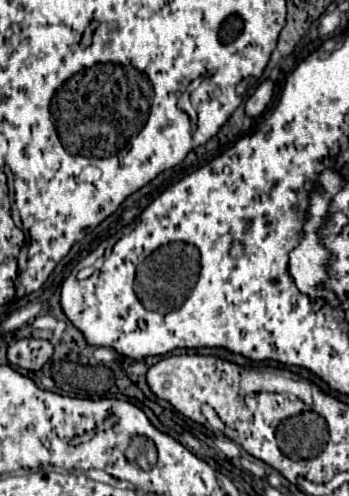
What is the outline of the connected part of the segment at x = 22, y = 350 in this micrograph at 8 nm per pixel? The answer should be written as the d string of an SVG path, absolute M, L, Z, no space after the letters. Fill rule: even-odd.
M20 339L8 347L8 361L26 369L26 371L40 371L52 357L54 347L50 341L44 339Z

